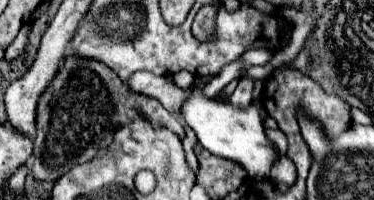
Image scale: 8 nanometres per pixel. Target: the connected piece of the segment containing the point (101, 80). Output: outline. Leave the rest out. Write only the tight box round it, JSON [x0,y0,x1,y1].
[33,54,185,182]

